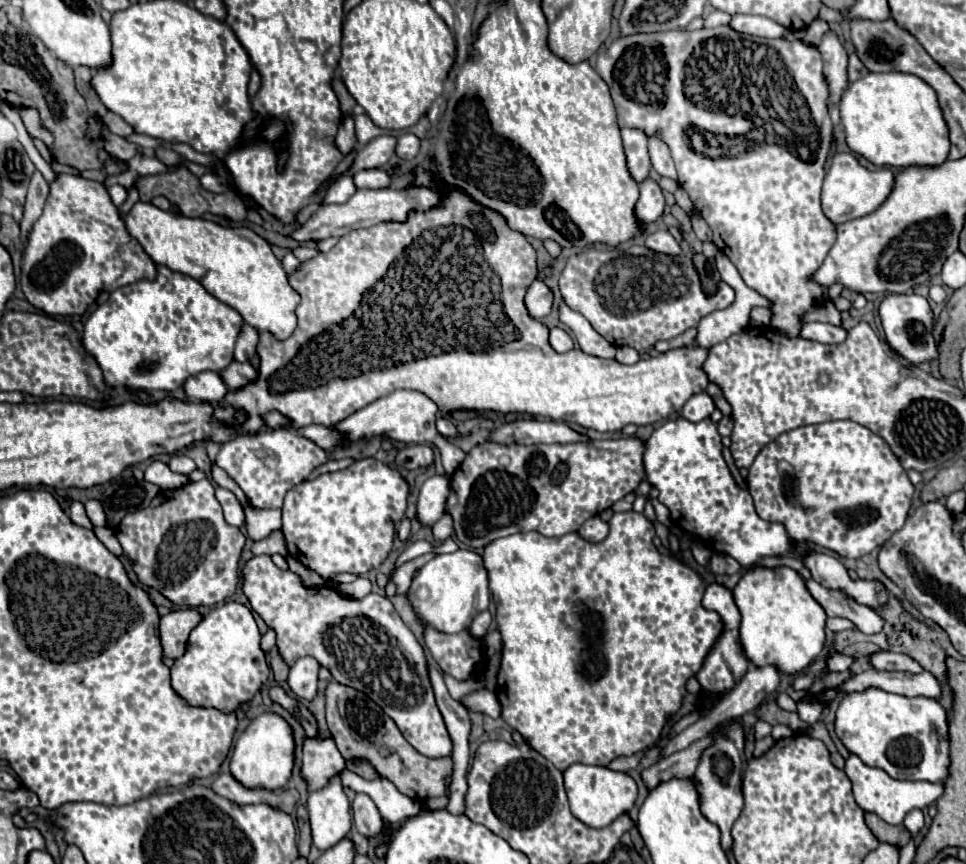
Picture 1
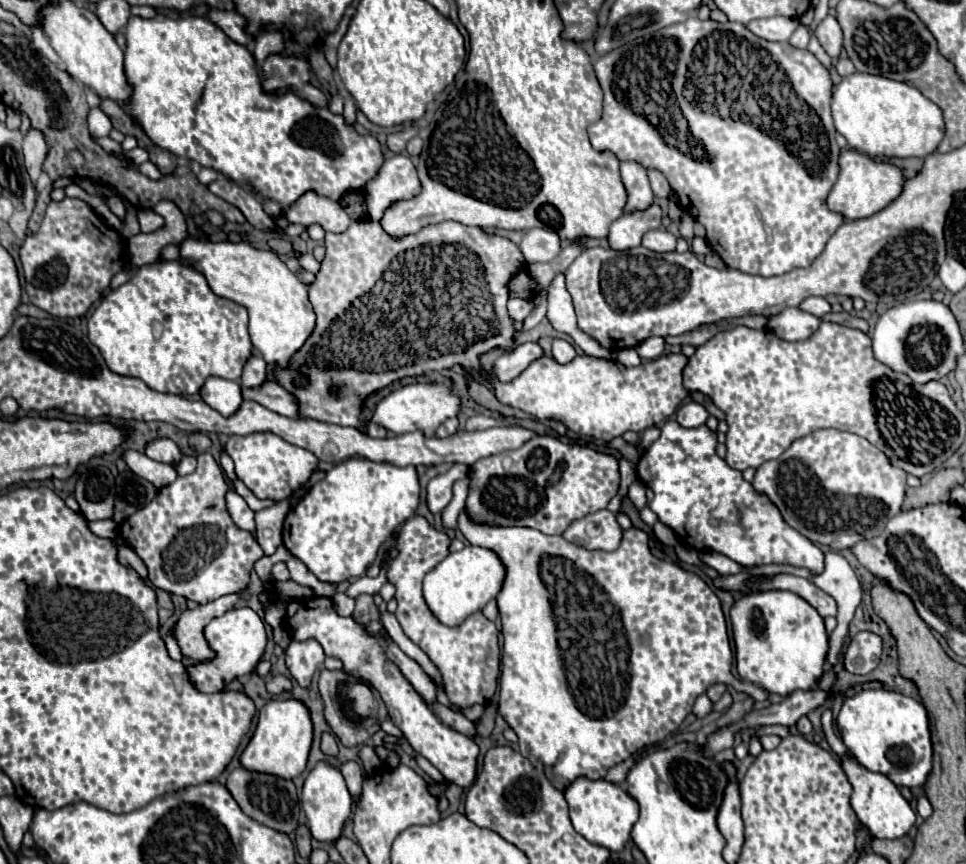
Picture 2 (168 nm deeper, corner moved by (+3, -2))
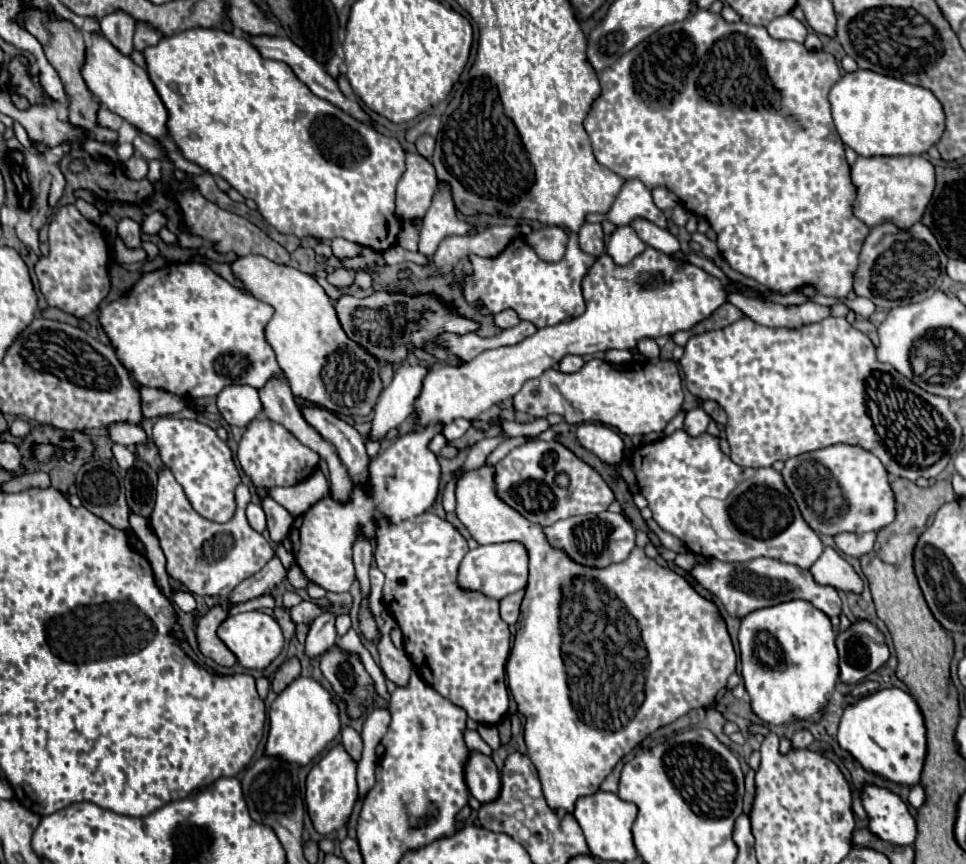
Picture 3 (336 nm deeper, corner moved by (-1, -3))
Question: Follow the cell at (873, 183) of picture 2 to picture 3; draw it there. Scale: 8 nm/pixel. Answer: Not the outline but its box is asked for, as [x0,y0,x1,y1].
[852,157,936,229]

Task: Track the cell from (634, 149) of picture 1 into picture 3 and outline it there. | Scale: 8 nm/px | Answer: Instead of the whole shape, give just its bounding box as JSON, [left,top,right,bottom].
[598,179,668,229]

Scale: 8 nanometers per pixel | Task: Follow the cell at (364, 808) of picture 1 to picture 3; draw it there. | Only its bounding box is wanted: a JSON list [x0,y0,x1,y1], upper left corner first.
[342,727,362,761]

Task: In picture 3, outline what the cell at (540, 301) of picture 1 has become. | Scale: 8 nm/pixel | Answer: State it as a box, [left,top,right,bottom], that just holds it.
[494,309,520,329]

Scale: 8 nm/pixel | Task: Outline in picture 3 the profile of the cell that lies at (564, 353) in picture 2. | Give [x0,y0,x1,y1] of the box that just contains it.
[560,355,584,373]

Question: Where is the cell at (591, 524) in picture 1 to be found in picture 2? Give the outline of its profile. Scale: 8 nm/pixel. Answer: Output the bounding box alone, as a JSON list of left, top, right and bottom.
[562,510,622,550]

